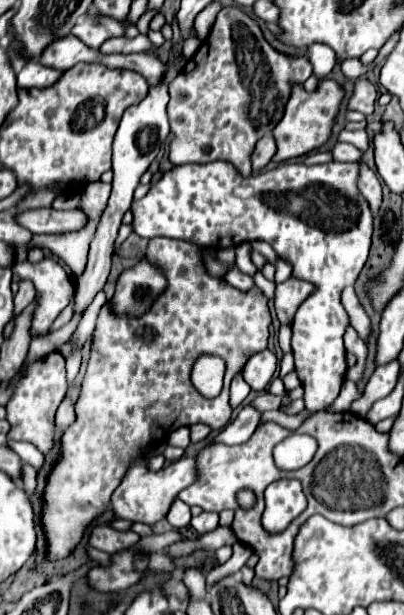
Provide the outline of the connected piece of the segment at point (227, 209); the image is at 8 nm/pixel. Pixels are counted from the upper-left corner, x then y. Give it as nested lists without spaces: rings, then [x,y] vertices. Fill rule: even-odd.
[[[212,161],[212,163],[206,163],[206,165],[178,165],[170,171],[166,171],[162,175],[162,179],[152,185],[152,189],[136,201],[136,205],[130,207],[134,219],[132,219],[132,231],[144,239],[152,239],[152,237],[172,237],[172,239],[184,239],[184,241],[190,241],[190,243],[196,243],[200,247],[212,247],[212,249],[220,249],[220,247],[234,247],[234,245],[240,245],[240,243],[248,243],[248,241],[266,241],[274,247],[274,251],[288,259],[294,267],[294,277],[298,279],[304,279],[304,281],[310,281],[316,285],[316,293],[310,295],[296,311],[294,315],[294,323],[292,323],[292,329],[294,329],[294,335],[292,335],[292,353],[294,353],[294,367],[296,367],[296,373],[302,381],[302,387],[304,387],[304,405],[308,411],[324,411],[328,409],[334,399],[338,397],[340,393],[340,385],[346,377],[346,359],[344,359],[344,343],[342,343],[342,337],[346,333],[346,327],[350,325],[348,321],[348,315],[340,303],[340,293],[344,287],[348,285],[354,285],[354,281],[358,279],[366,259],[368,259],[368,249],[370,249],[370,239],[372,239],[372,213],[370,213],[370,207],[366,203],[366,199],[360,195],[358,187],[356,187],[356,179],[358,179],[358,165],[356,163],[336,163],[336,161],[330,161],[330,163],[322,163],[322,165],[310,165],[306,167],[304,163],[284,163],[284,165],[278,165],[270,171],[258,171],[258,173],[252,173],[250,177],[242,177],[240,171],[228,163],[228,161]]]

